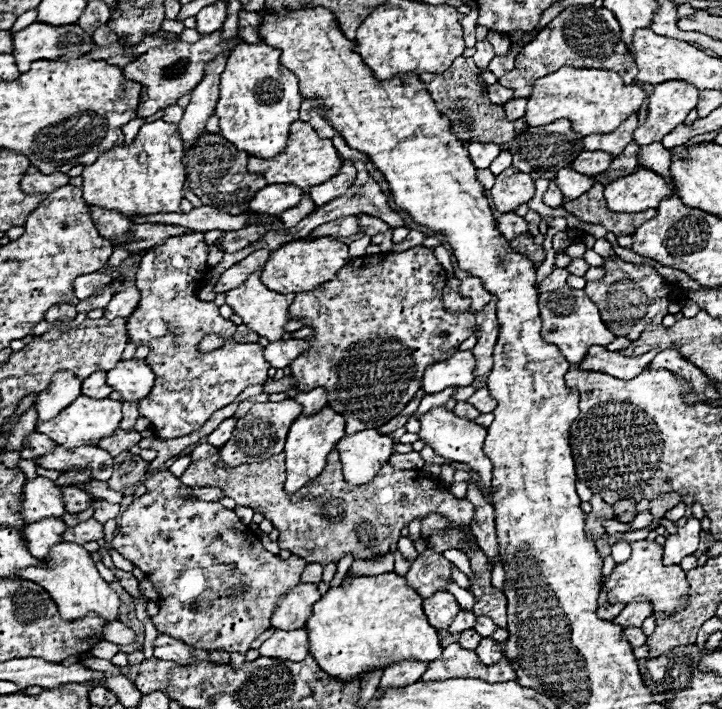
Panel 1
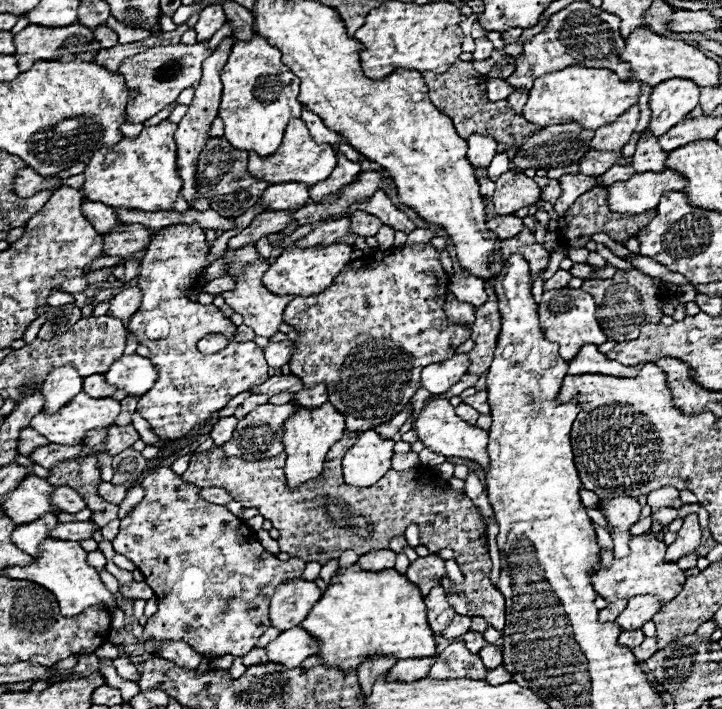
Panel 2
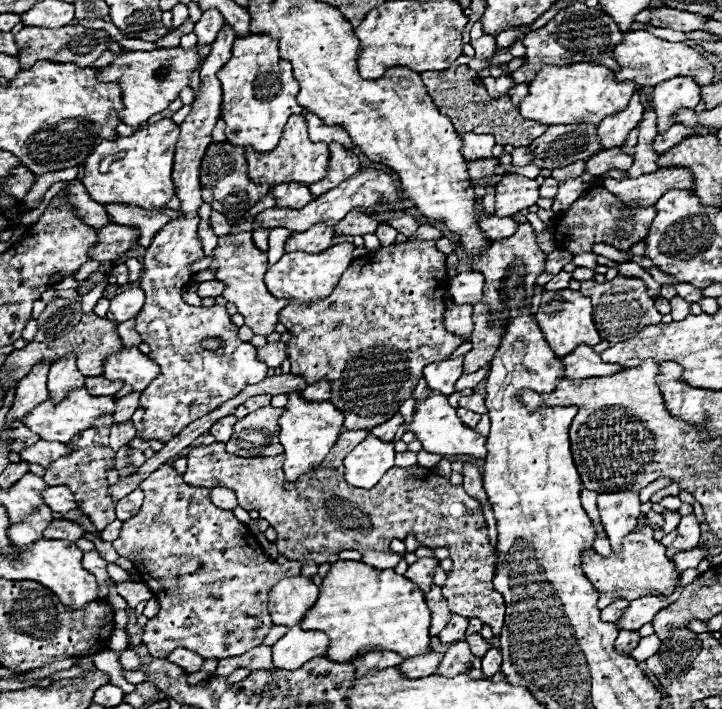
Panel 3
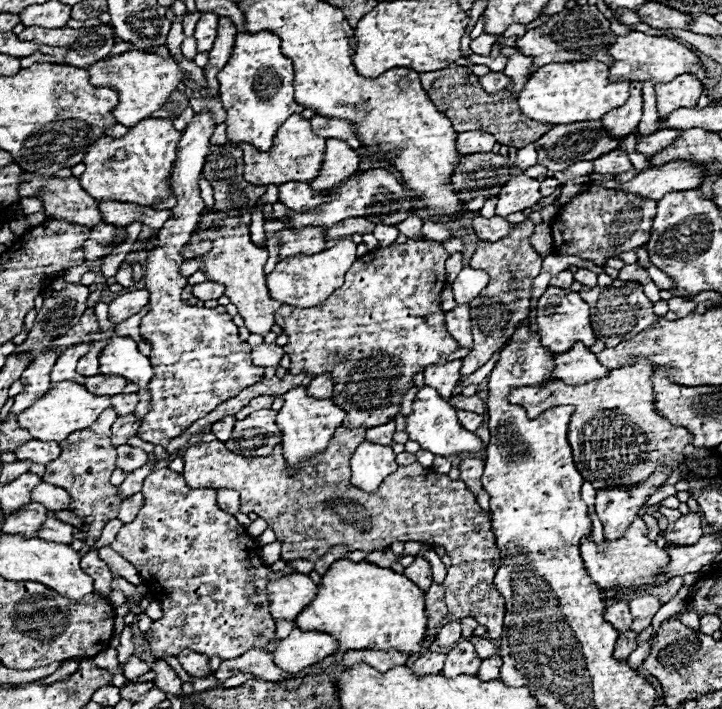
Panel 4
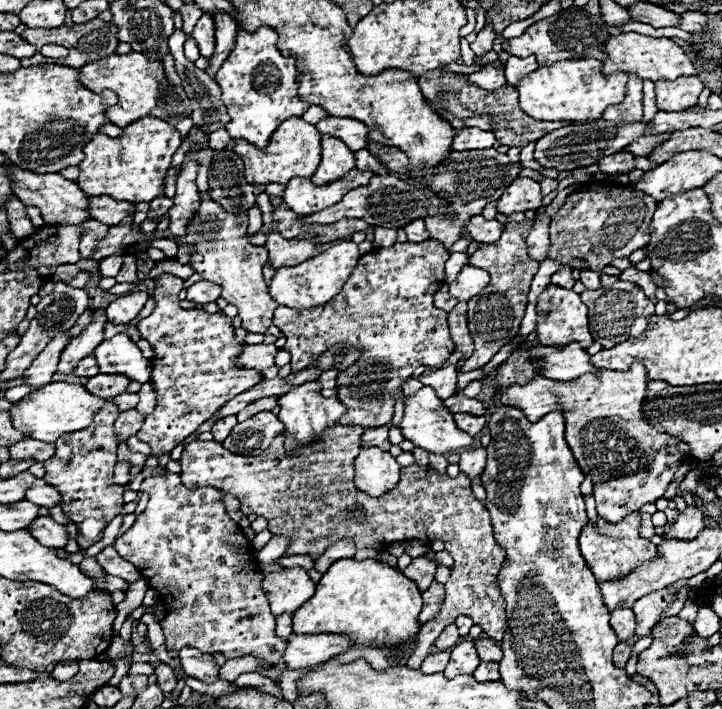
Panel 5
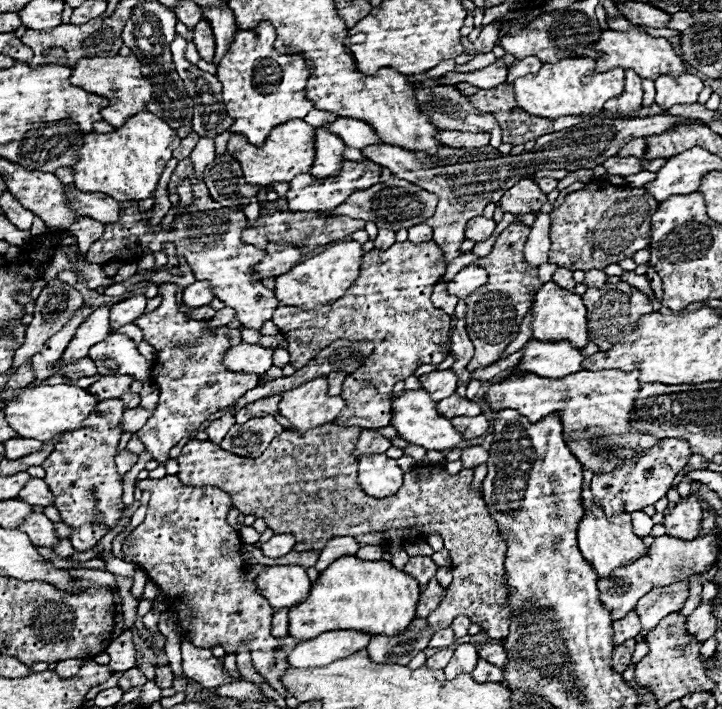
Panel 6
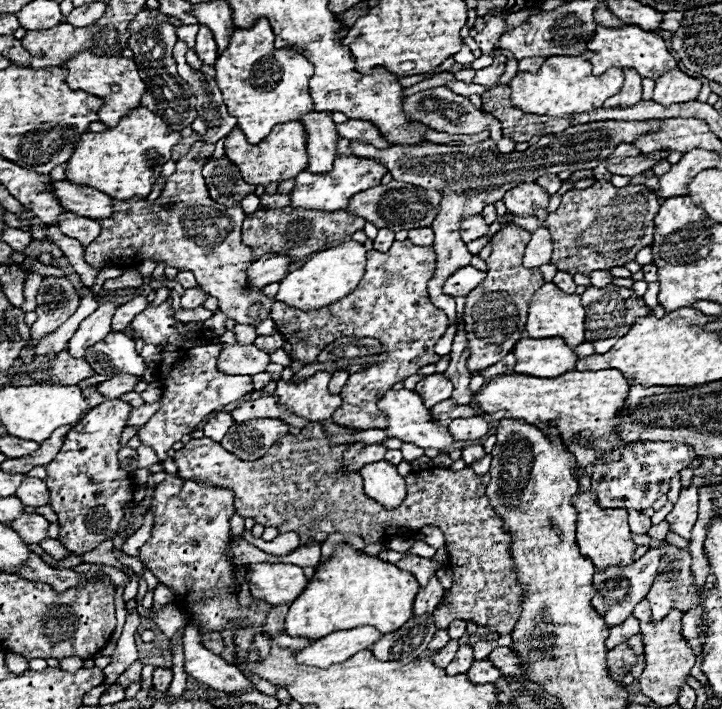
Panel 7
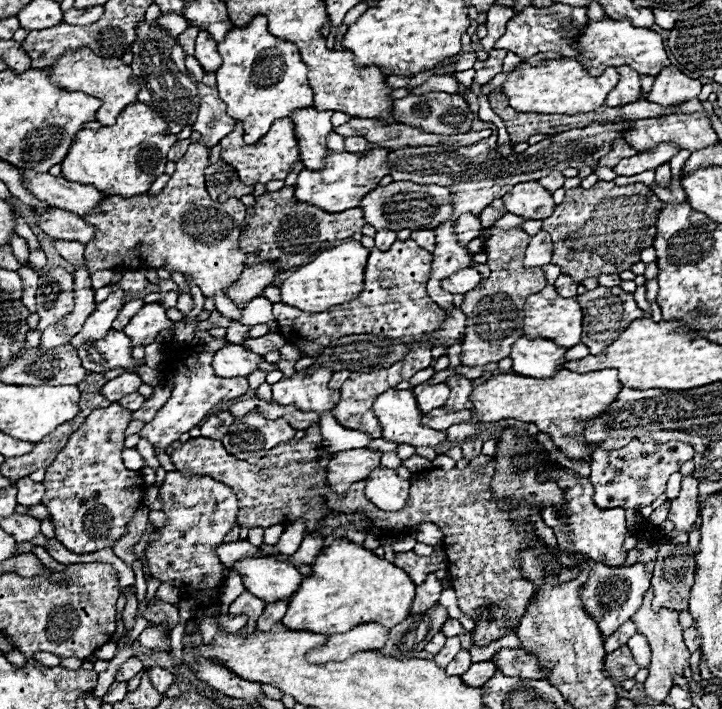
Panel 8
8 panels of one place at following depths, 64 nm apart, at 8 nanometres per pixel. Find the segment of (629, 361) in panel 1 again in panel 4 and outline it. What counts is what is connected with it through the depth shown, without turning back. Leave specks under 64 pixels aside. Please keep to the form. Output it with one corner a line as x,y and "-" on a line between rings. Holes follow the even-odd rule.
574,344
562,354
552,354
552,360
552,378
562,380
566,384
584,384
586,380
602,378
608,372
608,368
604,368
584,344

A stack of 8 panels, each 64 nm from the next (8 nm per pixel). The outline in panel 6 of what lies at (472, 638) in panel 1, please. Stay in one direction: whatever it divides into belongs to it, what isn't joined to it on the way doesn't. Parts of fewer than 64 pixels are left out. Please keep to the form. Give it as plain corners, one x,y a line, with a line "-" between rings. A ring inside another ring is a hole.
486,642
486,644
482,646
480,658
488,660
490,664
494,664
494,666
498,666
498,668
504,668
504,666
508,664
508,654
506,654
504,646
500,646
500,644
490,644
490,642

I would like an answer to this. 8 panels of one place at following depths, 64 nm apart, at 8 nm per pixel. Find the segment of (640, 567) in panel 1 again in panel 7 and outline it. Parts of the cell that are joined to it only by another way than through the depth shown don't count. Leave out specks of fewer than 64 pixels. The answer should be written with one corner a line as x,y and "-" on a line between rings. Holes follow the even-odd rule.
592,490
576,494
574,496
574,508
578,512
576,520
576,544
580,548
580,554
594,562
596,568
608,568
618,564
630,564
636,544
630,542
630,530
628,530
628,514
622,508
614,508
614,512
606,512
596,504
596,496

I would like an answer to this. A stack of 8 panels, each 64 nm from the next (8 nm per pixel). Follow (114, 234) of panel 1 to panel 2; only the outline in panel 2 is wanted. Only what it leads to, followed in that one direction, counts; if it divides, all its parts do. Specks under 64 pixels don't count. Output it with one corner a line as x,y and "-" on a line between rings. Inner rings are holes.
82,198
82,214
88,222
92,222
92,226
104,234
104,232
110,232
112,228
120,226
118,224
118,218
114,214
112,208
106,208
106,204
90,204
90,200

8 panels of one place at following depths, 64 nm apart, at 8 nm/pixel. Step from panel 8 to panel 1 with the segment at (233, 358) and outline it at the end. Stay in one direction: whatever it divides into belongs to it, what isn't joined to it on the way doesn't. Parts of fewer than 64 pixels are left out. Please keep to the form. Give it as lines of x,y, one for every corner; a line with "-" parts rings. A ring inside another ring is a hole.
278,340
278,342
270,342
264,348
266,360
270,362
272,368
286,368
290,366
304,350
308,350
308,342
306,340

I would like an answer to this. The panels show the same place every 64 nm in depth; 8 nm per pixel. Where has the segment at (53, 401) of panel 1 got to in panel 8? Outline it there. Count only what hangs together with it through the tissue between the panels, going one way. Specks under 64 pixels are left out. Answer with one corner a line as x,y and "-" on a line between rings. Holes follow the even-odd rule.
110,286
110,288
112,288
110,296
98,304
98,308
84,322
82,330
72,338
70,344
74,348
84,344
86,340
98,340
110,330
110,324
116,320
118,312
122,310
122,304
126,302
126,292
122,288
118,288
118,286

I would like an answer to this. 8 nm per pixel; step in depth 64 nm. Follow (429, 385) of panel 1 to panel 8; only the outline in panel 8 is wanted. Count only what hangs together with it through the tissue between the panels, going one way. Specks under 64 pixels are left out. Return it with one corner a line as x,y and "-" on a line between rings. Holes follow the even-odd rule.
444,382
442,384
432,384
432,386
420,384
412,392
414,392
416,400
418,400
420,412
426,414
426,412
432,412
434,408
440,408
442,404
446,404
448,394
450,394
450,388

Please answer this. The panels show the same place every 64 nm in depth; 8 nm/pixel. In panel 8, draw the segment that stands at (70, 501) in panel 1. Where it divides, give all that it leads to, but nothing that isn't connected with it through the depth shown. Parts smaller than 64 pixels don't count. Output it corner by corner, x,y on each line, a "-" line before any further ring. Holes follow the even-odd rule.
22,478
16,482
18,486
18,504
24,504
24,506
36,506
42,502
42,496
44,496
44,486
38,484
38,482
32,482
30,478

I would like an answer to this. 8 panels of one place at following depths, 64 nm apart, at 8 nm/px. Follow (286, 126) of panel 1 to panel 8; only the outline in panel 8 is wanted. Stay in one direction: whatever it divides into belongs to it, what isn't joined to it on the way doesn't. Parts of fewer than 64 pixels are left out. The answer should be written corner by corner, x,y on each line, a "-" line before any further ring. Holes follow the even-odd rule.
254,16
246,26
230,28
224,36
224,40
218,44
218,52
222,56
222,66
216,70
218,78
218,92
220,98
228,106
228,114
234,120
240,120
244,124
244,142
256,144
278,118
288,118
292,110
296,108
310,108
312,106
312,88
308,86
308,66
300,60
298,48
290,44
288,40
282,40
278,36
272,36
266,28
264,16

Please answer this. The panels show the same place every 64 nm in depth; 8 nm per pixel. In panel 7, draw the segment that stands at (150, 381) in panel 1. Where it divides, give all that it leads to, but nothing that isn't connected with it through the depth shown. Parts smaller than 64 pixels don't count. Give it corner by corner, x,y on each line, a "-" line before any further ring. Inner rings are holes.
110,332
106,340
86,348
84,360
96,374
134,374
142,376
146,364
134,350
134,338
124,332

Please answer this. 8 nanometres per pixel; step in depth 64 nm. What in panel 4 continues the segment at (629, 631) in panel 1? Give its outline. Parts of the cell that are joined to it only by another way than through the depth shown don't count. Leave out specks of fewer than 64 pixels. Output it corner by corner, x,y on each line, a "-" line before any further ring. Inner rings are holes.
624,632
620,634
618,642
616,642
616,648
614,648
614,658
618,660
628,660
630,652
636,648
636,632

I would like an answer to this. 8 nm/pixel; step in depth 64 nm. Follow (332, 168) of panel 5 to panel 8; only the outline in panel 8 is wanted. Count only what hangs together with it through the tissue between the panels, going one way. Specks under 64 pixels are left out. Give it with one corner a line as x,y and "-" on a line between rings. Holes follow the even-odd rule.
298,108
298,112
290,114
294,124
294,136
298,140
298,148
302,152
300,160
306,168
318,170
324,164
326,136
332,132
332,110
316,110
316,108

